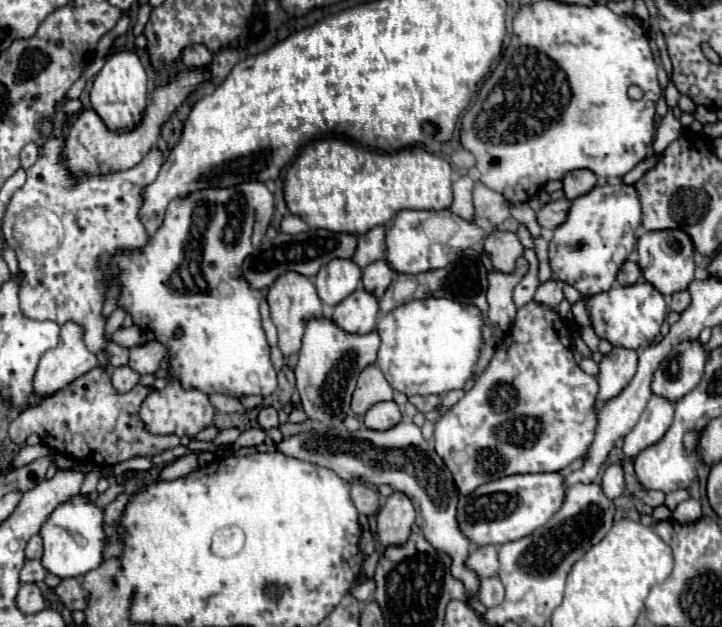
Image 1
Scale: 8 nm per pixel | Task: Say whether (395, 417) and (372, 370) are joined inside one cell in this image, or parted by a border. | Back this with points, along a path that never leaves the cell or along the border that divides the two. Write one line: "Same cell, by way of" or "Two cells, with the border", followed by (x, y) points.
Two cells, with the border (362, 418), (364, 414), (371, 407), (373, 407), (373, 405), (376, 405), (377, 403), (382, 403), (383, 401), (393, 400)

